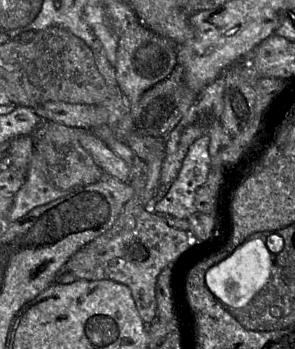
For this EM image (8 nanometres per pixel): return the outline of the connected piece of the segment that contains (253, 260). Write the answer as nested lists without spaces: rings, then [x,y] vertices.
[[[246,239],[227,258],[211,267],[205,274],[210,292],[225,306],[242,308],[268,282],[271,274],[271,254],[262,239]]]

